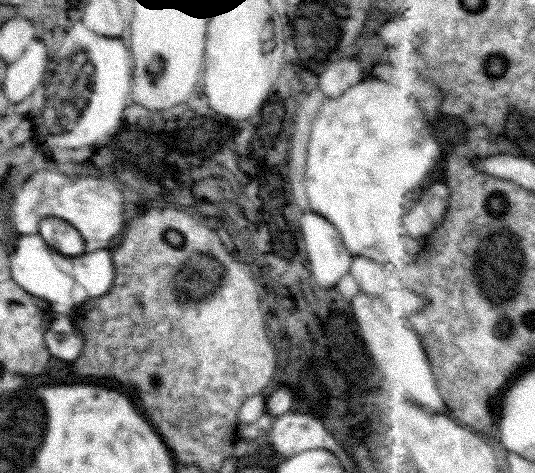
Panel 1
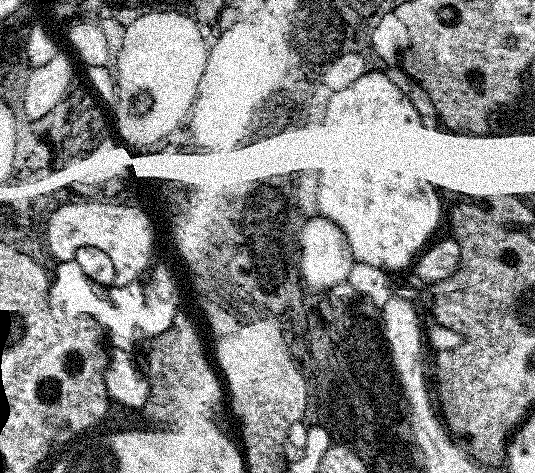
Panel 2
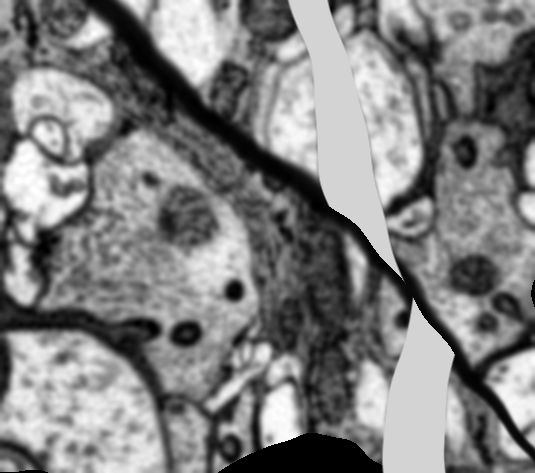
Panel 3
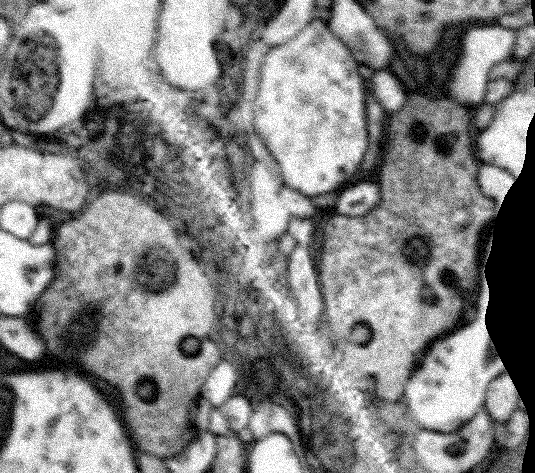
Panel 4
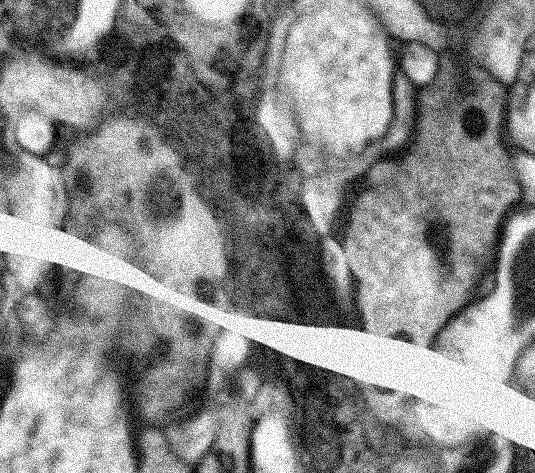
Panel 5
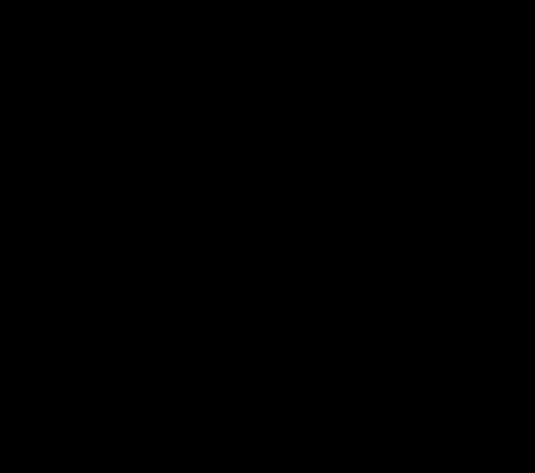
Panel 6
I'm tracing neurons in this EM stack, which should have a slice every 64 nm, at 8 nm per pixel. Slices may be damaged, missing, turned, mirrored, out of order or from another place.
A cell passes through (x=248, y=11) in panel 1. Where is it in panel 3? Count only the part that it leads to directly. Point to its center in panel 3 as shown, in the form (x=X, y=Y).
(x=195, y=20)

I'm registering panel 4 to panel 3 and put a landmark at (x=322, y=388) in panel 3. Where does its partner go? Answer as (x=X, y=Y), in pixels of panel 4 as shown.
(x=320, y=449)

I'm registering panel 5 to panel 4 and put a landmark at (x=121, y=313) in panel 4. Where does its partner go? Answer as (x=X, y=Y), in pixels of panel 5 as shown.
(x=136, y=253)

